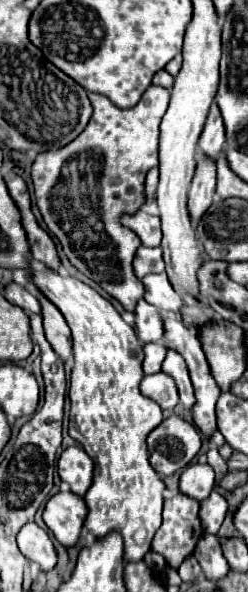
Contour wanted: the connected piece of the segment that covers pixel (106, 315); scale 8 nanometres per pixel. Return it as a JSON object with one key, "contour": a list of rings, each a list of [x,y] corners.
{"contour":[[[31,268],[29,284],[59,308],[73,336],[69,436],[77,440],[95,462],[93,484],[85,494],[89,506],[85,526],[97,538],[119,528],[125,542],[125,560],[143,560],[151,548],[155,530],[161,526],[165,484],[147,458],[145,440],[161,422],[161,408],[139,390],[139,382],[145,376],[141,368],[141,342],[113,304],[81,280],[51,268],[39,268],[39,272]]]}

